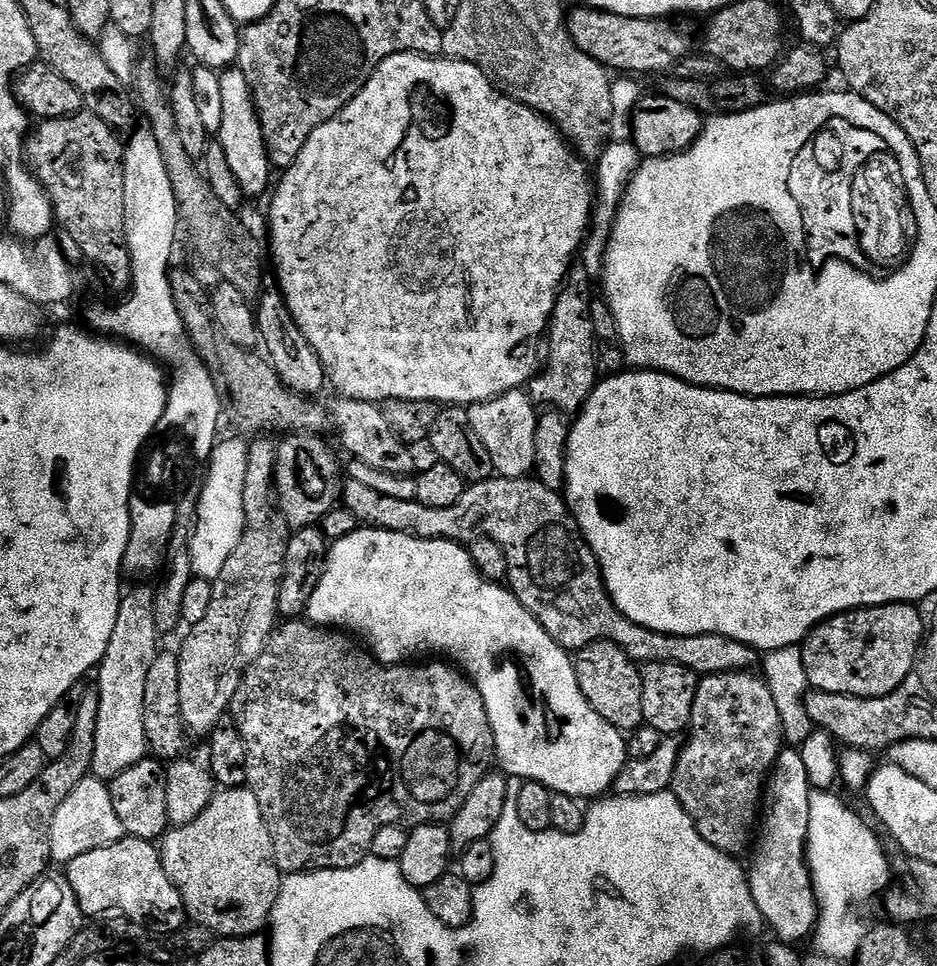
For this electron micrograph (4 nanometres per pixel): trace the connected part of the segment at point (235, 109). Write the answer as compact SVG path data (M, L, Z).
M233 66L220 72L220 85L222 86L222 126L218 133L218 143L222 146L222 150L226 150L226 162L234 178L238 178L245 197L260 196L264 191L265 193L269 191L268 179L274 175L274 169L268 162L266 142L262 138L262 126L256 113L250 82L246 82L246 74L242 74L239 66Z

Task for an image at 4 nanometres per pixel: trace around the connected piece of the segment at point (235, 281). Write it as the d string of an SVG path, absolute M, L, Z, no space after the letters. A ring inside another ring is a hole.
M150 54L143 55L136 65L134 92L139 109L143 115L146 114L145 121L160 146L167 174L170 175L170 182L174 188L181 221L185 229L188 228L197 256L208 267L216 270L225 283L236 286L241 291L242 298L246 298L251 304L255 303L266 284L266 250L263 241L261 237L259 240L246 230L240 231L237 213L218 201L217 195L210 189L209 182L199 170L197 163L186 153L175 125L167 87L165 81L163 84L161 76L163 75L156 60Z

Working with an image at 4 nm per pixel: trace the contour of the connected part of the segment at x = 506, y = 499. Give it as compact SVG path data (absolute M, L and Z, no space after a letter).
M493 475L492 479L486 482L478 482L477 484L468 484L465 487L462 498L458 498L458 502L454 502L454 506L450 506L446 510L434 510L432 506L422 506L416 500L403 500L402 498L390 498L386 494L378 494L378 490L374 490L371 486L366 486L357 480L348 480L342 488L342 504L343 507L350 510L350 514L354 514L354 518L358 518L361 525L370 528L381 528L387 532L397 532L398 534L406 534L414 538L422 538L423 540L455 540L457 542L471 542L478 539L493 540L498 542L498 546L502 546L502 554L506 554L506 562L508 563L508 575L506 577L507 587L518 598L518 602L522 602L522 606L526 606L526 610L530 610L530 614L534 614L534 618L541 624L550 634L550 638L554 638L554 642L558 642L566 650L579 650L590 646L599 640L606 642L614 642L622 650L626 650L629 658L638 665L645 664L677 664L683 668L688 668L691 672L695 672L697 676L703 678L705 676L713 676L714 674L722 674L723 672L747 672L755 669L758 664L757 649L752 648L749 644L738 642L734 638L726 638L722 634L698 634L697 636L671 636L665 632L655 632L646 626L638 626L638 622L630 622L630 618L626 618L626 614L622 614L618 610L618 606L614 606L614 602L610 598L608 588L604 584L604 578L600 575L600 563L596 561L596 556L590 550L590 546L585 542L584 536L580 533L580 527L576 525L576 520L572 517L572 513L568 511L568 501L560 492L550 490L550 486L542 486L542 482L535 478L508 478L500 475Z

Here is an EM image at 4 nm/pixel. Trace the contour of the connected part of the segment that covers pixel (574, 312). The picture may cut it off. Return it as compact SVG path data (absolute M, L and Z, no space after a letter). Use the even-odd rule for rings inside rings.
M576 266L569 271L566 283L560 289L546 333L548 365L545 368L543 365L542 371L530 381L531 400L536 406L565 414L576 414L596 389L598 341L592 321L592 284L586 270Z

